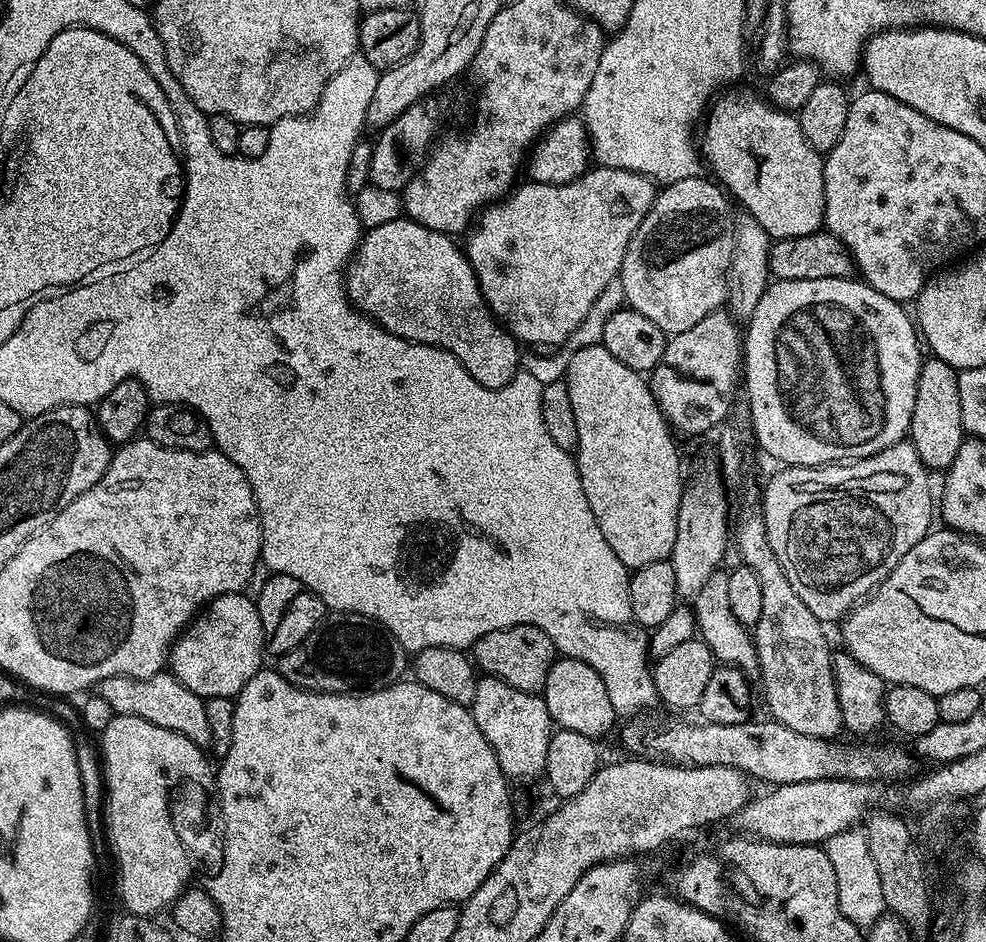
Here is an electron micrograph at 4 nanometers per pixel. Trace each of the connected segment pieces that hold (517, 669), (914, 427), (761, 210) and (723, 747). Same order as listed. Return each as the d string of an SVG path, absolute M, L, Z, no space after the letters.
M529 624L490 630L490 634L478 638L478 642L472 645L470 655L481 673L497 676L502 682L533 694L543 693L546 674L550 674L550 666L558 659L554 642L550 642L538 626Z
M928 358L920 365L918 390L914 398L914 418L908 427L908 436L914 450L930 470L946 470L958 454L958 446L966 439L962 422L962 402L958 398L958 372L946 362Z
M727 92L707 109L702 124L702 152L707 167L708 164L712 167L711 175L740 199L744 207L741 209L753 216L773 241L821 231L824 156L806 142L799 119L791 112L773 107L767 99L748 100L742 92Z
M644 718L629 719L632 721L624 729L619 729L621 742L632 751L629 753L640 758L649 756L664 762L697 768L711 764L736 768L753 781L765 780L768 786L807 780L900 782L917 771L917 757L909 749L908 753L896 744L876 744L873 748L862 746L860 744L863 743L860 742L838 744L835 739L798 734L773 718L749 718L740 725L697 722L698 724L672 724L669 728L664 724L656 725L652 720L640 719Z

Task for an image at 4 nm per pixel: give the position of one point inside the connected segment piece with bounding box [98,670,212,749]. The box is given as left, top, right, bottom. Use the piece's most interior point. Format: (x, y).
(162, 699)

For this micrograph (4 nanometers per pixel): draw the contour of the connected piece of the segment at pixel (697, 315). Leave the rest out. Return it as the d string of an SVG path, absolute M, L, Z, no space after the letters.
M704 174L663 185L657 191L656 201L646 218L642 218L642 226L638 226L632 236L620 267L618 285L628 299L625 300L627 307L650 318L650 322L654 322L654 326L658 326L666 334L690 330L690 326L698 326L702 318L725 307L728 298L728 271L736 245L734 211L732 212L727 199L729 197L725 189Z

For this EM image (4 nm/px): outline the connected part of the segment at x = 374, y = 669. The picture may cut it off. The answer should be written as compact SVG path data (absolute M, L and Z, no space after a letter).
M338 612L325 615L298 647L287 649L275 663L282 678L311 692L373 692L397 683L409 671L410 656L376 620L357 612Z

